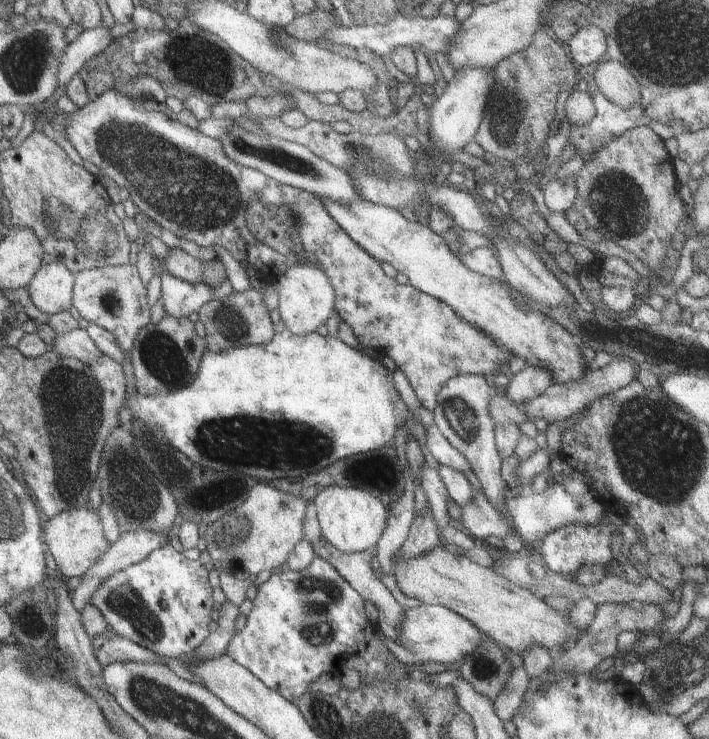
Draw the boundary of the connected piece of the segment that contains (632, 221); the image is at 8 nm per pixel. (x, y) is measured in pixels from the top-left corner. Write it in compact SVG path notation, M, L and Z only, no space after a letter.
M648 125L626 130L594 151L576 174L577 192L571 208L584 218L592 237L611 240L616 246L632 254L636 260L640 260L650 272L658 272L658 268L664 266L664 262L668 262L666 251L686 214L685 204L679 192L681 184L662 138Z

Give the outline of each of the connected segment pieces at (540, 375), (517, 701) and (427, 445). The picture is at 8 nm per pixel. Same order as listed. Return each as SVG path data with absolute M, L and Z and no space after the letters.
M527 365L510 380L504 397L514 404L524 403L540 397L552 384L553 375L548 369Z
M522 667L514 668L505 688L493 703L494 713L502 723L511 720L517 714L527 694L529 680Z
M434 424L426 426L425 429L426 436L424 436L422 448L428 456L432 456L440 464L460 472L471 469L467 459L448 443L448 440L442 436Z

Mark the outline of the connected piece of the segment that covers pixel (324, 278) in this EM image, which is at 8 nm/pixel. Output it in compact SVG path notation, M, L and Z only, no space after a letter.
M300 262L287 267L272 284L278 293L278 312L286 329L294 335L315 332L328 318L335 316L335 291L329 277L316 263Z

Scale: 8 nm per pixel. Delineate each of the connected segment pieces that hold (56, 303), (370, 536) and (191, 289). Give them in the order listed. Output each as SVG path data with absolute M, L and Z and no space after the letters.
M60 262L43 264L26 286L30 301L46 315L54 315L71 308L75 274Z
M332 486L322 490L311 502L317 513L322 539L346 555L377 547L389 520L389 512L382 502L360 488Z
M159 268L162 280L162 301L166 314L174 317L186 317L209 302L215 292L214 285L204 282L192 283L171 276L165 269Z

